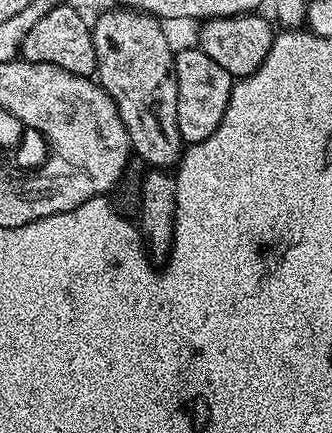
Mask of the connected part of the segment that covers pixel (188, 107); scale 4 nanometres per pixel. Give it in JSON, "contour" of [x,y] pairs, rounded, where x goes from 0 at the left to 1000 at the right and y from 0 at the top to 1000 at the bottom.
{"contour":[[[581,104],[560,118],[536,115],[521,132],[527,150],[527,178],[533,180],[533,240],[527,242],[527,270],[539,270],[539,307],[548,333],[596,330],[648,298],[672,279],[672,261],[684,261],[684,233],[696,233],[696,206],[708,189],[705,176],[672,159],[623,122],[605,118],[602,106]]]}

